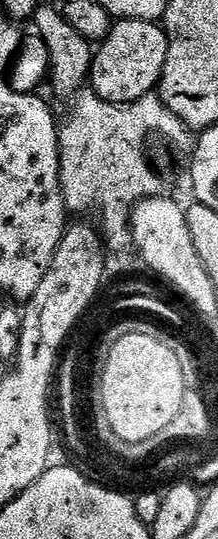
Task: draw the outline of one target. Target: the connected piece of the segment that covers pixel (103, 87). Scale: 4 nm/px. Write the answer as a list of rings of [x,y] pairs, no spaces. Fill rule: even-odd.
[[[142,19],[116,20],[110,33],[99,43],[92,64],[90,86],[96,96],[111,104],[132,104],[151,95],[160,83],[169,40],[163,25]]]

